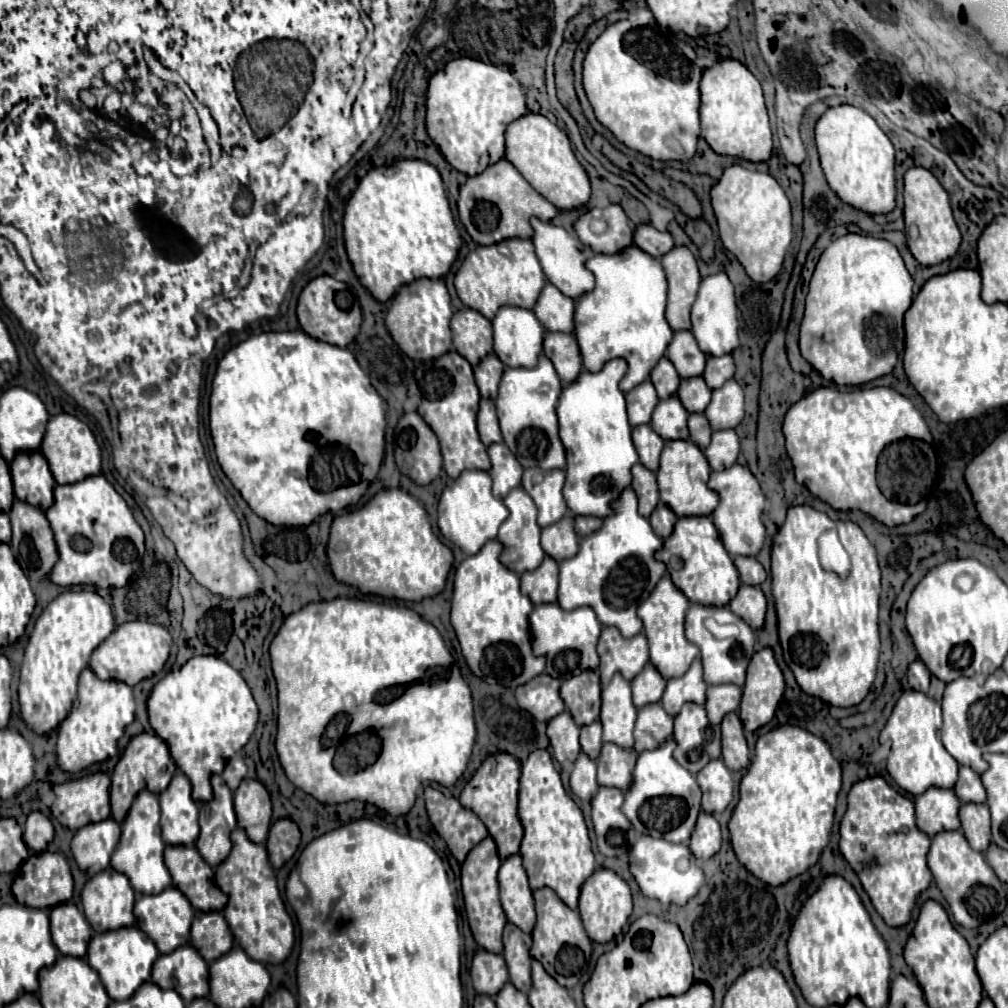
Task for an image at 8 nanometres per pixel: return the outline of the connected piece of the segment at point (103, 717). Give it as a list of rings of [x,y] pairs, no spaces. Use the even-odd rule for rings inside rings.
[[[85,667],[79,675],[77,701],[57,729],[59,767],[69,773],[79,773],[93,763],[101,763],[117,755],[117,741],[121,739],[125,727],[133,721],[133,717],[135,717],[135,699],[131,687],[115,679],[101,681],[89,667]]]

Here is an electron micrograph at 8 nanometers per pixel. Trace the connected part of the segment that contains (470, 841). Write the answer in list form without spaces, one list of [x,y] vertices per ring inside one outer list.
[[[425,787],[425,805],[431,825],[459,863],[467,857],[471,847],[487,837],[487,827],[481,819],[455,797],[445,797],[441,791]]]

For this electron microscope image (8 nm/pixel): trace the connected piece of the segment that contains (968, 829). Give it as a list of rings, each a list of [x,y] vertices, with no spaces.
[[[961,803],[959,821],[967,843],[975,851],[983,851],[991,843],[991,817],[985,803]]]

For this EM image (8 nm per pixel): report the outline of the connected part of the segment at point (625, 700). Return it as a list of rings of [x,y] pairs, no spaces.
[[[615,675],[601,691],[601,725],[603,741],[623,749],[633,749],[633,725],[637,709],[631,701],[631,683],[623,675]]]

